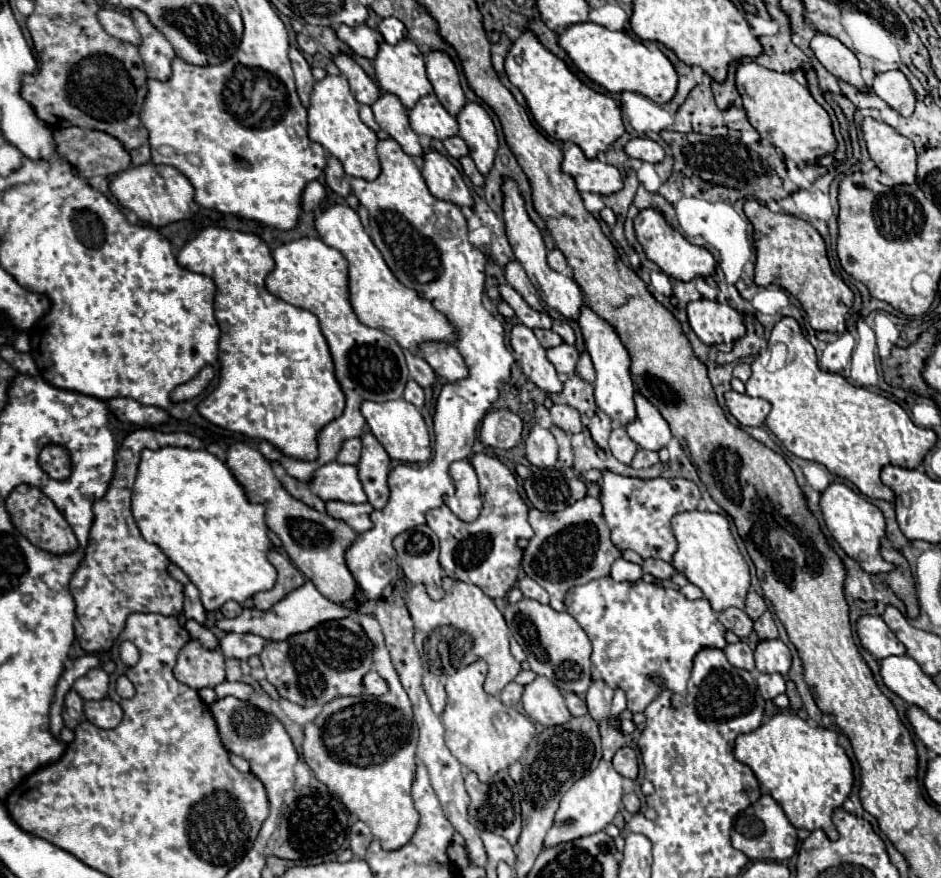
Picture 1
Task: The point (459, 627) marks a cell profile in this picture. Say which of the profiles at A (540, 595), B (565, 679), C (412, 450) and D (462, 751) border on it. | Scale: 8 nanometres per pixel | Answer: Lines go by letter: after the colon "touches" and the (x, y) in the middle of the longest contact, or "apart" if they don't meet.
A: apart
B: touches (506, 622)
C: apart
D: touches (485, 676)

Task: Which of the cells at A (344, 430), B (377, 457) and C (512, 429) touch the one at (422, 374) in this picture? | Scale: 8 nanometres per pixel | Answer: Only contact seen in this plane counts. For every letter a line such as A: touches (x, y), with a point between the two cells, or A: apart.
A: touches (406, 363)
B: apart
C: apart

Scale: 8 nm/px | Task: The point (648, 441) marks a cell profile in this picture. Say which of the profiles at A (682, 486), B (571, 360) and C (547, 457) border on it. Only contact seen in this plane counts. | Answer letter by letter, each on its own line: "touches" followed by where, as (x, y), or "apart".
A: apart
B: apart
C: apart

